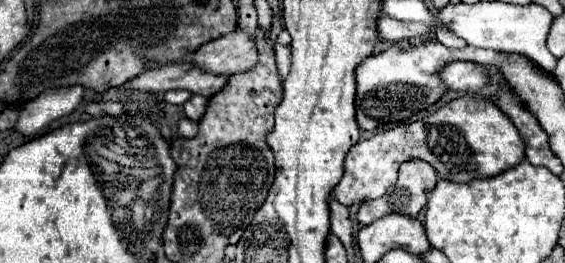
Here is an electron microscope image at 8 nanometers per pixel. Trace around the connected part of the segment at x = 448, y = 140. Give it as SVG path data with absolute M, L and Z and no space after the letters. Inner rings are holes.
M463 95L463 97L457 97L451 103L439 107L433 115L429 115L425 119L397 125L391 131L381 131L381 133L373 135L371 139L353 145L345 159L345 175L343 175L341 183L335 187L333 197L345 207L359 203L359 201L383 197L385 191L397 183L399 165L403 161L411 161L411 159L423 159L423 161L431 163L441 179L447 179L453 183L469 183L473 179L495 177L495 175L511 169L513 165L519 165L525 159L525 143L523 143L519 131L515 129L513 121L509 121L509 117L505 117L505 113L501 113L501 109L497 109L497 105L493 105L491 99L477 99L473 95Z

